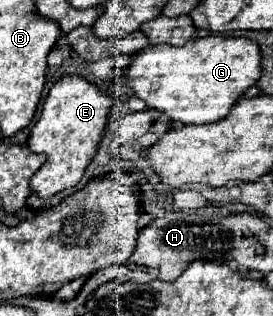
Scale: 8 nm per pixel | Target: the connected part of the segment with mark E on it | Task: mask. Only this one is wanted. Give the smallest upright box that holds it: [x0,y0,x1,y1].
[28,75,112,199]

